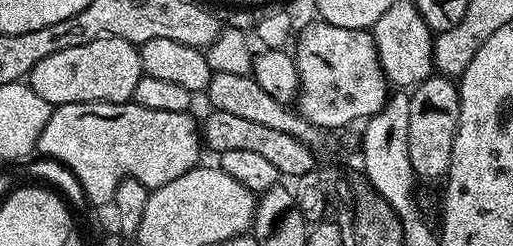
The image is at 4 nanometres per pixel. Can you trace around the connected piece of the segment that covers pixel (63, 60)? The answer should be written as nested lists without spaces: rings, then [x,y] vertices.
[[[114,35],[75,45],[75,49],[59,49],[51,57],[43,57],[27,76],[30,87],[50,105],[63,103],[128,103],[142,77],[141,53],[134,44]]]

